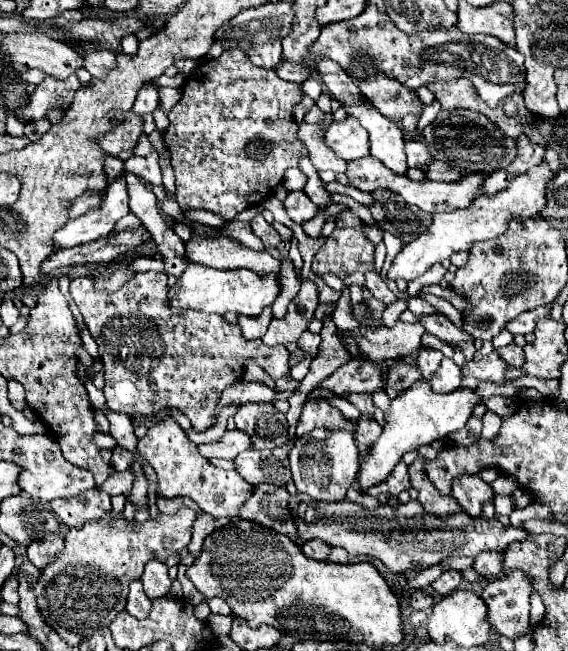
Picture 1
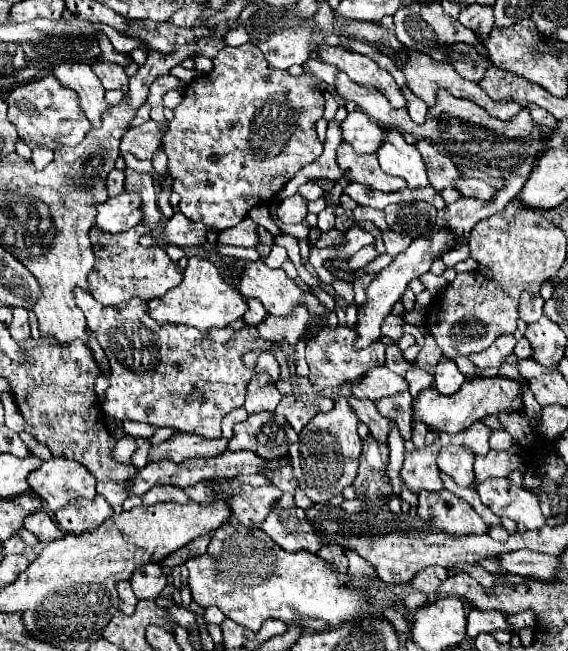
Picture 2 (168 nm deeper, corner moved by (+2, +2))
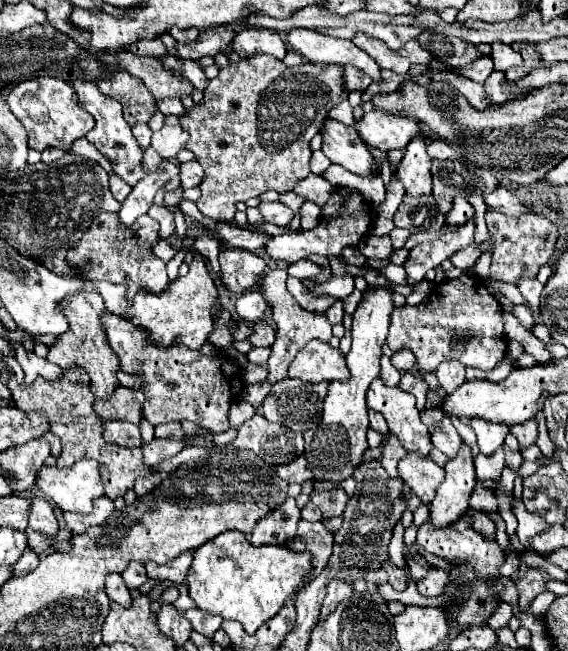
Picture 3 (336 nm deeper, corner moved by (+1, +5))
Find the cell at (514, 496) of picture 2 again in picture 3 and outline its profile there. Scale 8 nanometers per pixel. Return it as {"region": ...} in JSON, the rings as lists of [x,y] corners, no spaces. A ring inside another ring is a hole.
{"region":[[[496,450],[496,454],[492,454],[492,456],[478,454],[474,464],[476,464],[478,478],[498,478],[504,468],[504,452]]]}

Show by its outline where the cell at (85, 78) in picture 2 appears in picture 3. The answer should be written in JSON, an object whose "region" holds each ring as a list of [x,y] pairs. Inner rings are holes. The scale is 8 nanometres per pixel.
{"region":[[[74,80],[74,90],[80,98],[80,104],[82,108],[86,108],[94,120],[96,120],[96,126],[86,134],[86,140],[90,144],[94,144],[102,156],[112,164],[112,172],[116,176],[120,176],[124,182],[128,182],[130,186],[134,186],[142,176],[144,176],[144,166],[142,166],[142,150],[140,146],[136,146],[136,138],[132,138],[132,130],[128,126],[128,122],[124,122],[122,118],[122,106],[120,102],[104,96],[96,82],[88,82],[88,80]]]}

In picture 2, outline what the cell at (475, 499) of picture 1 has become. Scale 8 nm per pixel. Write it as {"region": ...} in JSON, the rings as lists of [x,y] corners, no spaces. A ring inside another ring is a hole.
{"region":[[[451,445],[451,449],[441,449],[439,469],[447,473],[459,487],[471,487],[475,483],[473,471],[473,453],[469,449],[459,449]]]}

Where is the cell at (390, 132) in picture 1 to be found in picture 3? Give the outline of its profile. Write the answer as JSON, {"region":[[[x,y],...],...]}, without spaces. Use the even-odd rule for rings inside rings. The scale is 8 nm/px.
{"region":[[[414,138],[406,146],[406,154],[398,164],[398,178],[406,188],[408,196],[430,196],[432,194],[432,160],[426,154],[426,142],[422,138]]]}

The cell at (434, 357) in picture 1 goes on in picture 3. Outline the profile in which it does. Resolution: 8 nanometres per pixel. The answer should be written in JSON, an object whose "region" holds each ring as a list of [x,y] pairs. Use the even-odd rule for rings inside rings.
{"region":[[[402,374],[402,380],[398,384],[402,390],[410,392],[416,396],[416,408],[420,412],[424,412],[424,404],[426,404],[426,394],[428,394],[428,384],[422,378],[412,378],[412,374]]]}

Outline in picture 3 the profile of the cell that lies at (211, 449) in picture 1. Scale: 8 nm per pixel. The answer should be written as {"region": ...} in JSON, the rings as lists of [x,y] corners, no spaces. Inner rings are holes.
{"region":[[[154,438],[152,442],[142,444],[140,450],[142,450],[142,456],[144,456],[144,464],[146,466],[154,466],[160,460],[176,456],[184,446],[186,446],[184,440],[170,440],[170,438],[160,440],[160,438]]]}

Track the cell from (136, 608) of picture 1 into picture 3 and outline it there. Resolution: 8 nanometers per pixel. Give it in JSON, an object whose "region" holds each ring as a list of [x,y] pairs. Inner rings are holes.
{"region":[[[108,574],[106,582],[104,582],[104,592],[106,596],[112,600],[112,602],[118,602],[120,606],[128,608],[132,604],[132,598],[130,598],[130,592],[128,588],[124,586],[124,580],[120,574]]]}

